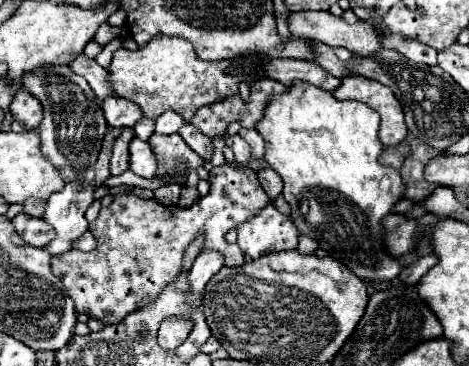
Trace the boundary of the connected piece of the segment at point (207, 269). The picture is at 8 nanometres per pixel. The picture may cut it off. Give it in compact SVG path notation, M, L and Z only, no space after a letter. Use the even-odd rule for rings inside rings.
M202 250L198 258L194 260L194 266L188 274L190 280L190 294L188 294L188 304L192 308L200 306L200 298L204 292L204 286L208 280L224 266L224 256L220 256L218 250Z

